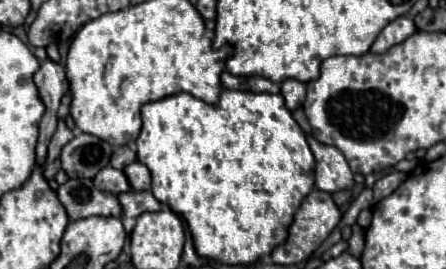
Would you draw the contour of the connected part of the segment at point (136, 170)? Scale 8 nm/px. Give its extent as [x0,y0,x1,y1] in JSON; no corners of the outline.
[124,162,150,192]

